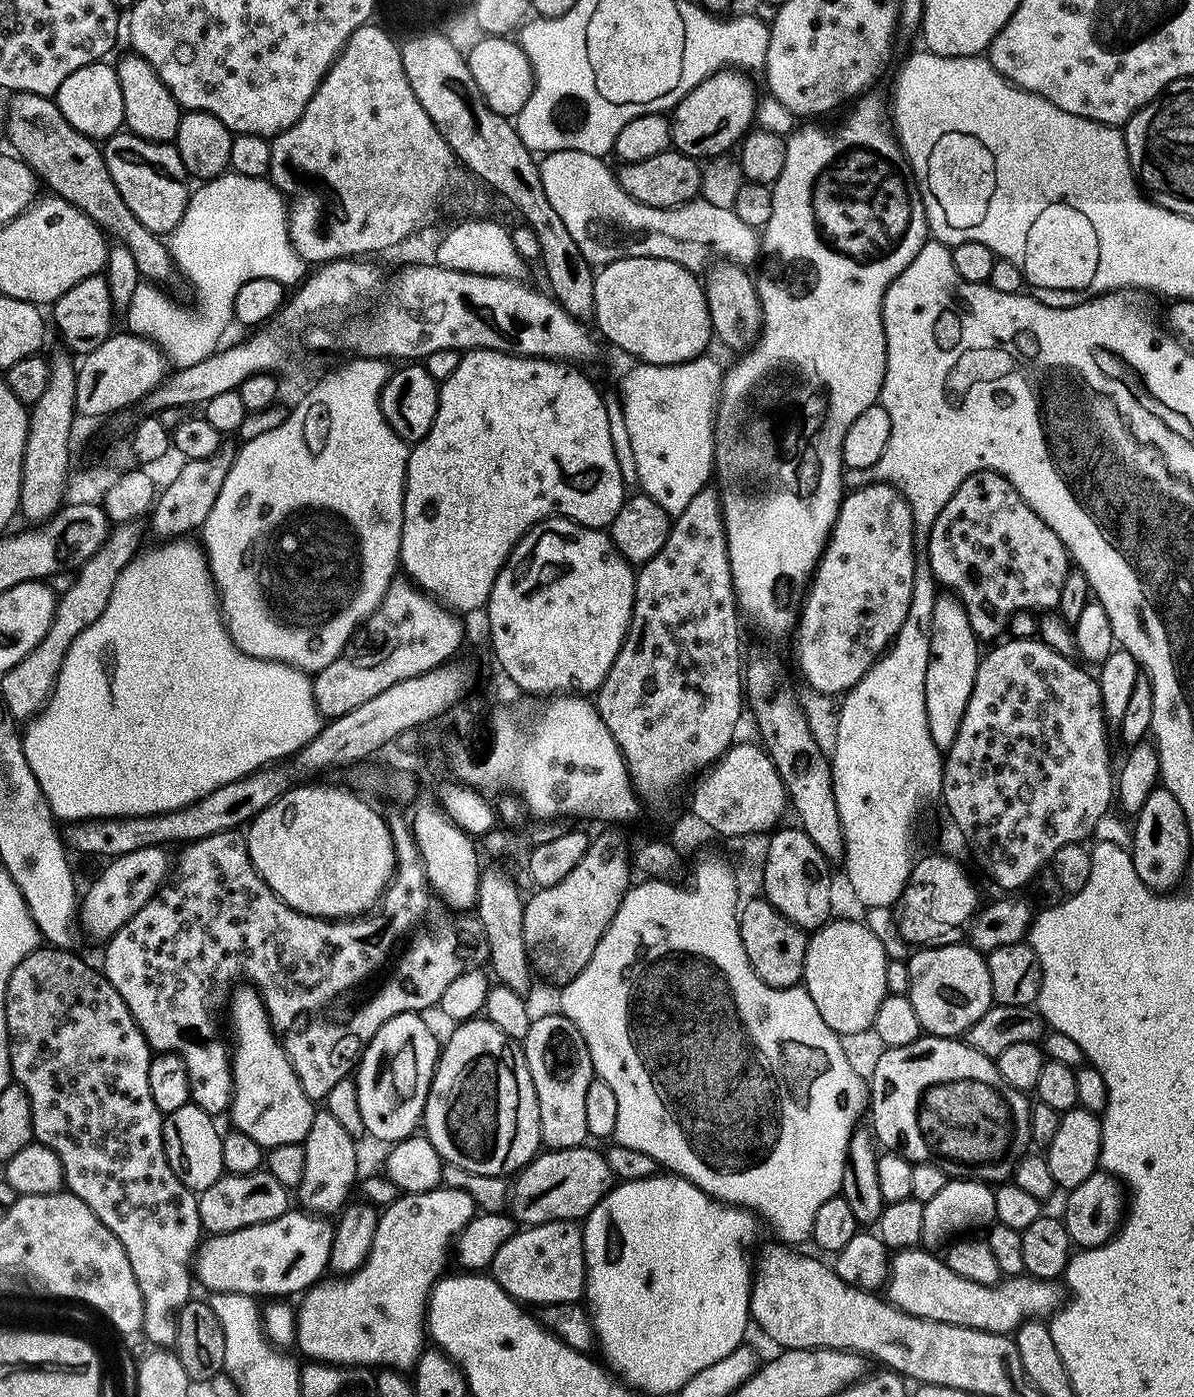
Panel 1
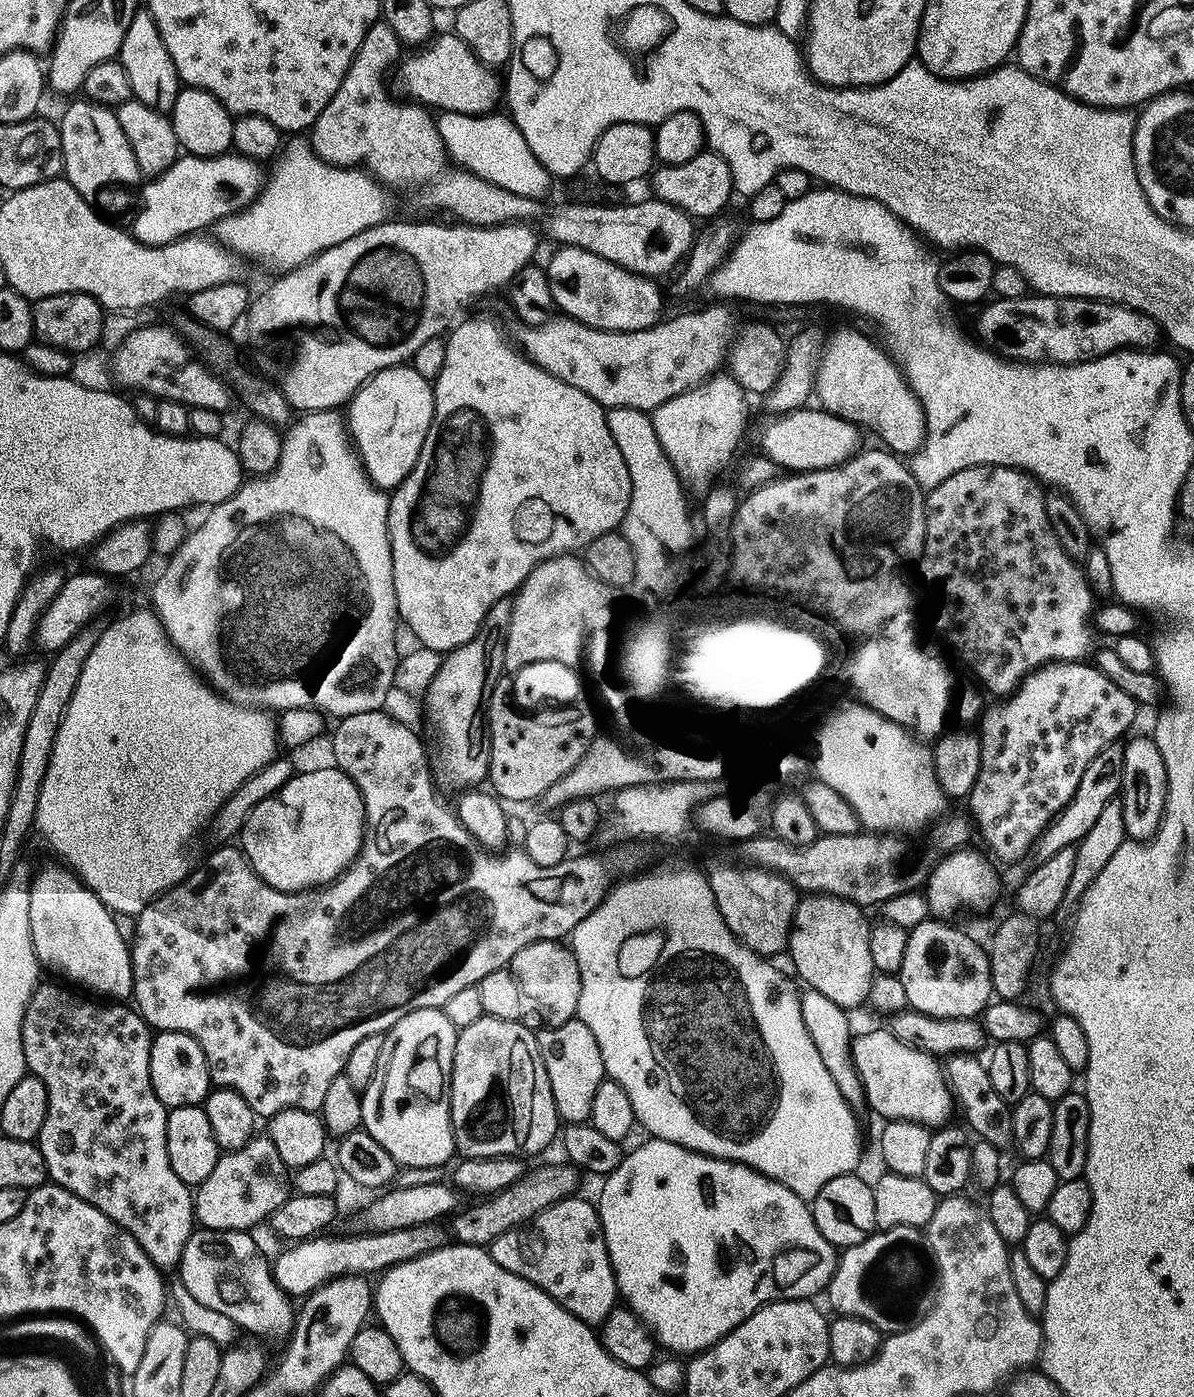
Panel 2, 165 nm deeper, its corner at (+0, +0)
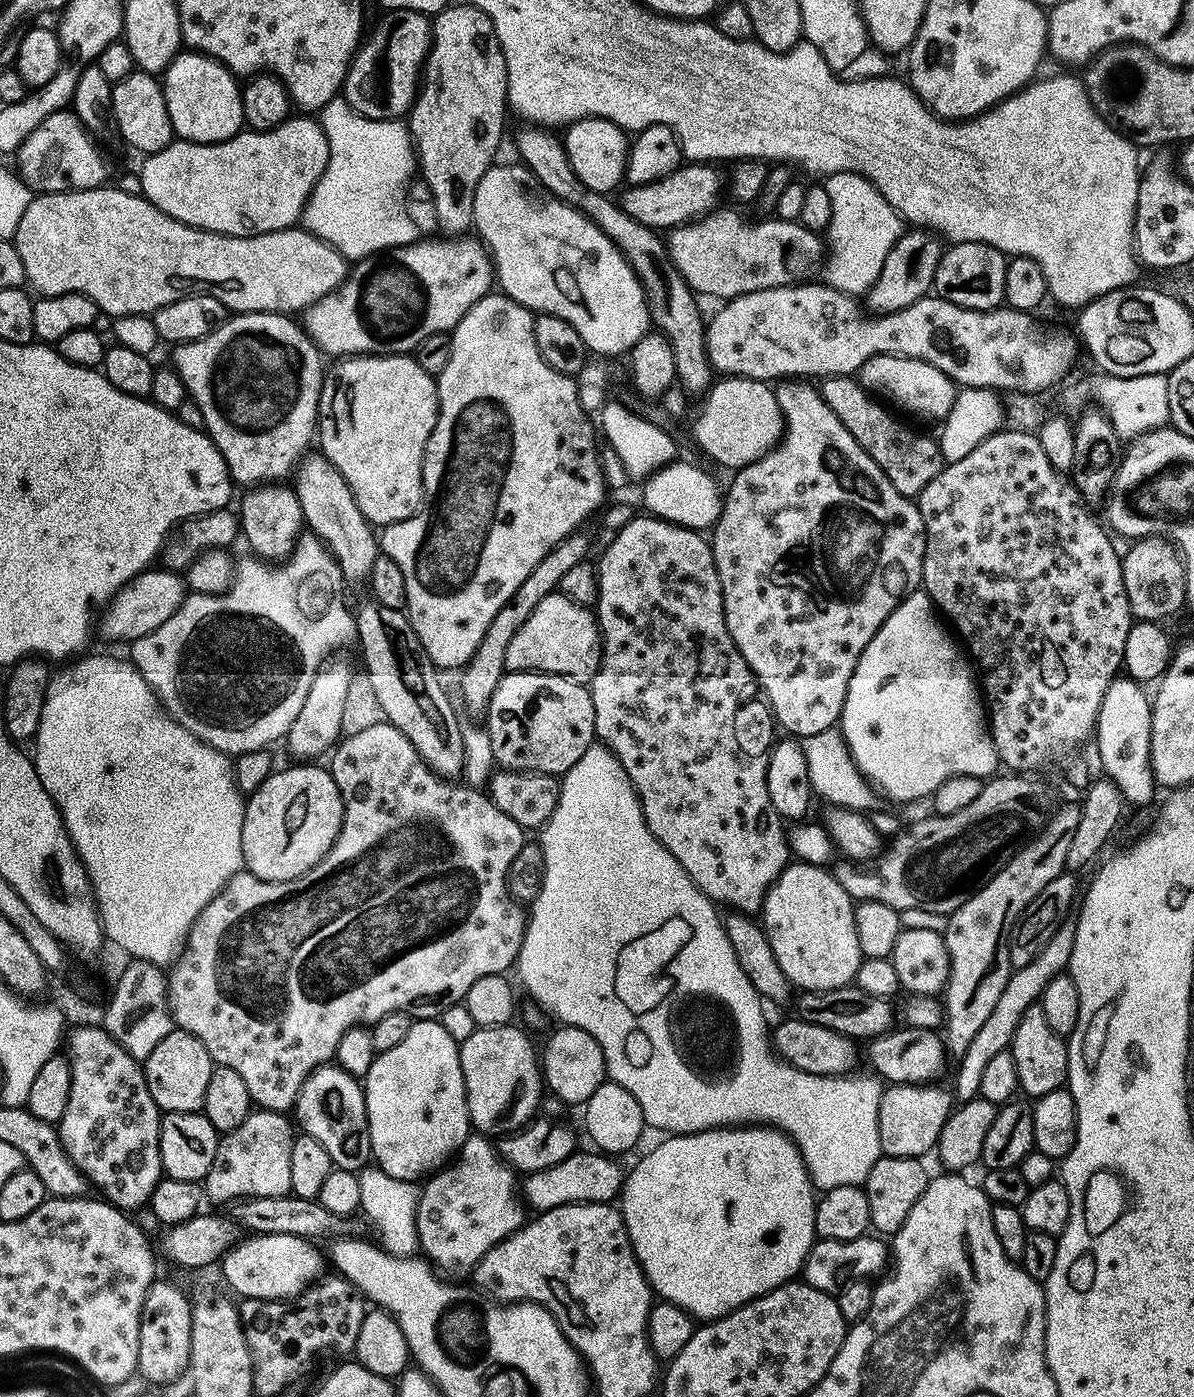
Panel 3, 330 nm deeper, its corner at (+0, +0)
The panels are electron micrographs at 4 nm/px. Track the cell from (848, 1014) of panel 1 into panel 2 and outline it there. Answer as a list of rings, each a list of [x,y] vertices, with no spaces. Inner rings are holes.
[[[805,895],[797,903],[786,949],[787,955],[792,955],[797,974],[805,980],[803,983],[845,1010],[853,1010],[867,1001],[876,972],[870,958],[870,924],[860,912],[861,905],[836,896]]]

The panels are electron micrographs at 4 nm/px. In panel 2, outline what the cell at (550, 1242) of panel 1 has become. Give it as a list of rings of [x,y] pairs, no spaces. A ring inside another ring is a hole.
[[[580,1194],[559,1200],[534,1219],[506,1230],[506,1234],[492,1241],[490,1251],[502,1270],[526,1278],[526,1282],[550,1294],[554,1302],[588,1324],[603,1324],[617,1307],[616,1275],[610,1266],[600,1216],[595,1203],[591,1199],[583,1200]]]

